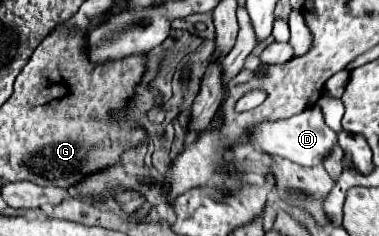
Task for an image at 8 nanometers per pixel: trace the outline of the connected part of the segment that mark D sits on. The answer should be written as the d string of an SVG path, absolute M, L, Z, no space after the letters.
M314 105L314 107L310 107L310 109L306 109L306 111L298 113L298 115L294 115L294 117L256 125L250 131L250 135L248 135L248 143L260 145L272 157L278 155L278 157L290 159L290 161L294 161L298 165L312 167L312 165L322 163L332 153L332 149L338 147L338 135L326 125L322 109Z

